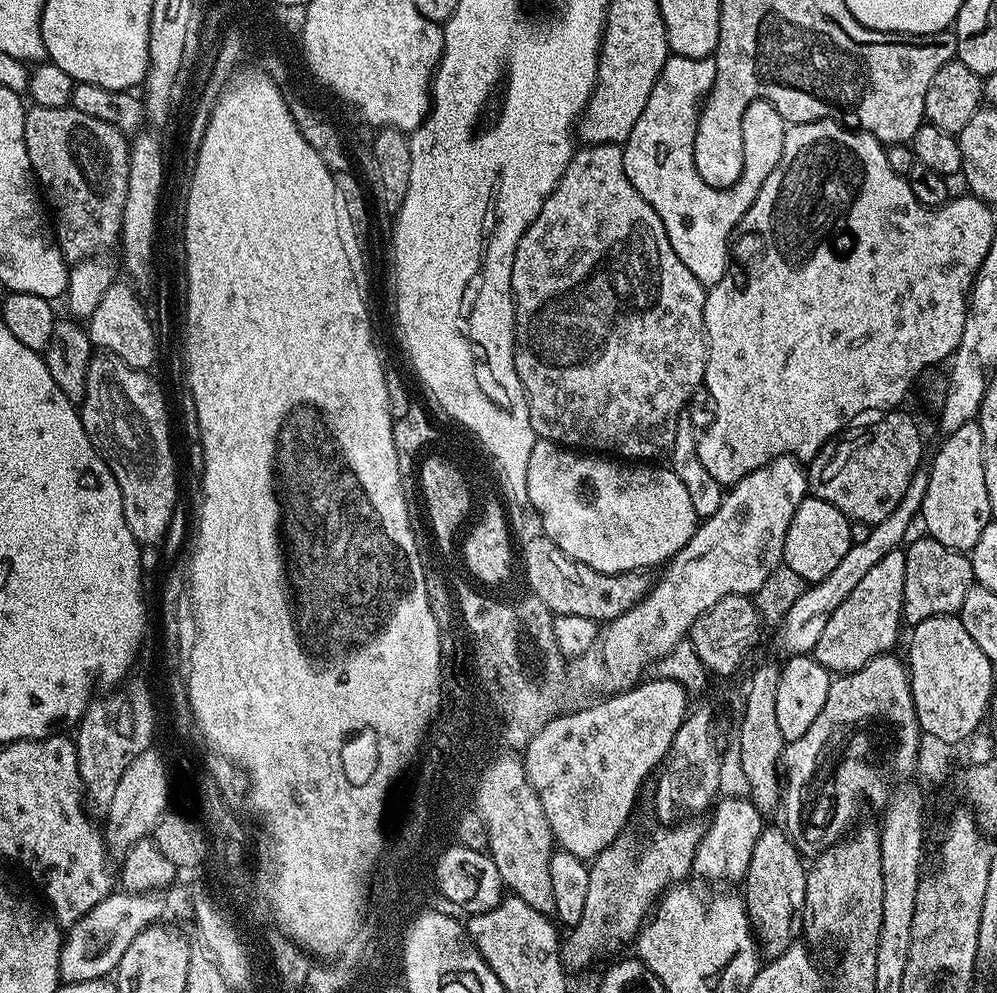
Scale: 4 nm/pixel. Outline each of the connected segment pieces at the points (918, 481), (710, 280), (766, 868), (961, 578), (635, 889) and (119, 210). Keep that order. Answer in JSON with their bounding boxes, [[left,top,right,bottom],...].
[[775,466,928,655],[624,55,786,286],[742,827,808,957],[903,535,974,626],[560,818,705,974],[24,106,129,262]]

